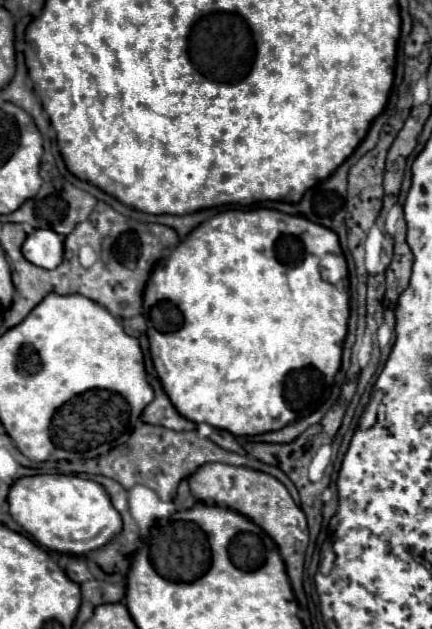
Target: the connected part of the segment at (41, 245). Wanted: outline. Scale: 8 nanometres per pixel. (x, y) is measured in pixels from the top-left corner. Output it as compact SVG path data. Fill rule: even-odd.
M36 229L24 241L22 253L34 265L42 269L54 269L62 263L64 241L58 233L52 233L52 229Z

